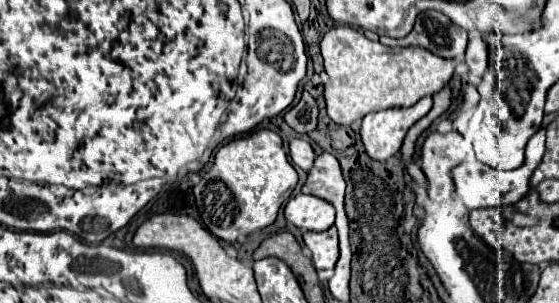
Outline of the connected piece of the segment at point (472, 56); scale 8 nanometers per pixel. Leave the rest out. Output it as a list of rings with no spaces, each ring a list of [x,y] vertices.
[[[477,32],[469,34],[469,46],[465,52],[465,64],[471,74],[481,76],[487,70],[487,46]]]

